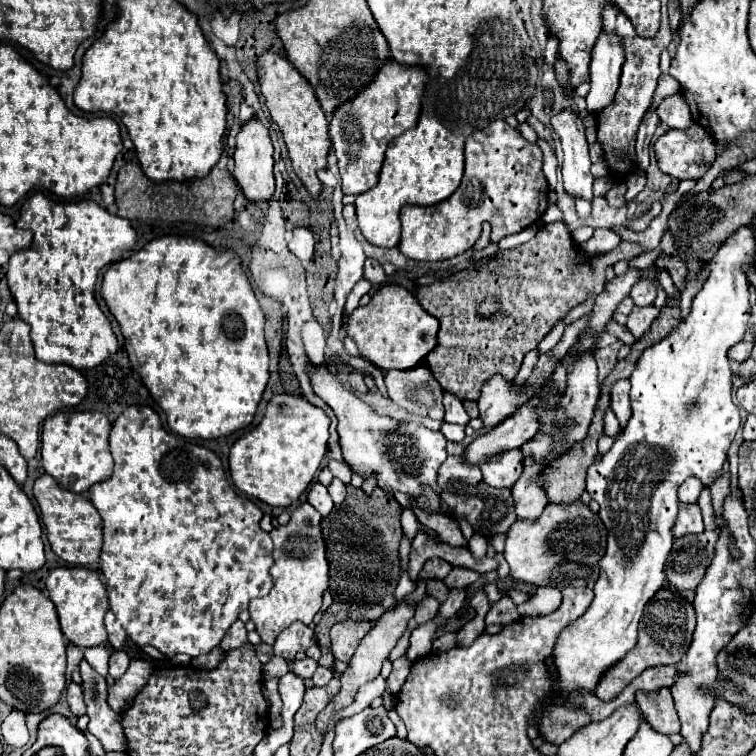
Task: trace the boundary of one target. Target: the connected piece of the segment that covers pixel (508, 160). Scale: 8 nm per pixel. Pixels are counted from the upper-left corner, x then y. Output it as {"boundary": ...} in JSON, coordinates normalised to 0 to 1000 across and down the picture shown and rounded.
{"boundary":[[[653,159],[640,172],[630,172],[616,183],[616,225],[606,251],[590,267],[582,267],[577,272],[534,272],[529,278],[529,333],[545,344],[590,344],[622,331],[635,315],[640,294],[651,296],[651,320],[661,320],[667,312],[698,302],[725,275],[725,241],[717,228],[717,212],[717,198],[709,190],[698,188],[683,169],[672,167],[667,159]]]}

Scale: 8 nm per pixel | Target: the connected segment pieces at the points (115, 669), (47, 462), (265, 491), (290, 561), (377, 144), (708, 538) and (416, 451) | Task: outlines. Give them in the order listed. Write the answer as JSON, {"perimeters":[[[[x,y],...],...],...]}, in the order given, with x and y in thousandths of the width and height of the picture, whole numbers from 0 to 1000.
{"perimeters":[[[[151,860],[148,868],[146,868],[146,886],[143,886],[143,894],[148,894],[151,899],[156,899],[167,884],[172,878],[172,868],[164,862],[164,860]]],[[[77,545],[61,553],[56,566],[56,611],[58,622],[71,630],[79,646],[87,646],[101,653],[116,651],[127,638],[135,638],[146,630],[151,608],[143,593],[146,556],[138,545]]],[[[362,521],[354,529],[352,548],[347,558],[333,569],[317,577],[310,590],[304,593],[304,630],[310,643],[323,651],[331,659],[341,659],[357,669],[373,669],[381,672],[386,669],[397,653],[407,646],[413,638],[429,601],[431,601],[431,585],[434,585],[434,563],[437,553],[431,545],[410,532],[405,532],[399,524],[386,524],[386,521]]],[[[405,664],[386,675],[386,688],[381,693],[365,696],[357,704],[362,717],[362,749],[357,757],[362,775],[354,788],[336,791],[328,804],[331,820],[349,852],[362,852],[365,841],[392,820],[410,825],[426,802],[426,783],[434,778],[434,741],[423,688],[426,683],[418,672]]],[[[521,77],[508,79],[505,90],[495,98],[492,108],[484,111],[468,130],[452,135],[437,156],[439,193],[447,209],[452,251],[455,257],[479,257],[500,243],[503,222],[508,214],[508,201],[513,190],[548,169],[556,146],[563,108],[569,106],[569,95],[558,87],[532,87]]],[[[939,646],[929,648],[926,659],[923,659],[923,667],[931,677],[931,693],[934,693],[934,701],[929,706],[918,706],[918,709],[905,709],[905,712],[897,712],[892,714],[892,722],[889,722],[889,730],[884,735],[884,743],[881,743],[881,765],[884,765],[884,772],[894,780],[918,780],[926,767],[931,765],[934,759],[934,751],[939,749],[942,743],[942,735],[944,735],[944,720],[950,714],[950,704],[947,704],[947,693],[944,693],[944,677],[942,677],[942,653],[939,653]]],[[[413,487],[410,489],[410,503],[415,508],[415,519],[442,542],[444,553],[447,553],[447,574],[450,574],[450,590],[452,590],[452,601],[455,608],[463,614],[463,619],[468,624],[476,624],[481,632],[492,624],[500,627],[500,643],[511,651],[534,651],[542,656],[556,656],[556,640],[569,640],[577,651],[582,651],[582,646],[577,643],[577,627],[579,619],[585,614],[585,608],[590,608],[590,579],[585,577],[585,571],[571,571],[566,566],[561,566],[558,561],[550,558],[524,558],[513,550],[503,550],[497,548],[484,532],[479,532],[468,519],[458,516],[439,492],[429,492],[426,487]]]]}

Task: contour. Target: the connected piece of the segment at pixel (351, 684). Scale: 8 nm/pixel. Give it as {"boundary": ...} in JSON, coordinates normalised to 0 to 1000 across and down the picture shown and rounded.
{"boundary":[[[532,794],[524,804],[508,810],[508,812],[497,820],[495,831],[481,841],[479,852],[471,857],[471,865],[468,865],[466,873],[460,876],[460,884],[450,892],[450,902],[452,902],[450,915],[447,915],[444,921],[439,921],[437,929],[434,929],[434,934],[421,944],[418,960],[421,960],[421,968],[423,968],[426,974],[434,971],[434,958],[437,958],[439,947],[468,929],[468,921],[471,921],[474,910],[476,910],[479,905],[484,905],[484,902],[489,902],[489,899],[497,899],[497,897],[503,894],[503,884],[505,884],[508,873],[513,870],[513,865],[516,865],[516,860],[524,854],[524,849],[534,841],[534,836],[537,836],[537,831],[540,831],[540,823],[542,823],[542,820],[548,817],[548,812],[550,812],[550,804],[553,804],[553,796],[550,796],[550,799],[540,799],[540,796]]]}

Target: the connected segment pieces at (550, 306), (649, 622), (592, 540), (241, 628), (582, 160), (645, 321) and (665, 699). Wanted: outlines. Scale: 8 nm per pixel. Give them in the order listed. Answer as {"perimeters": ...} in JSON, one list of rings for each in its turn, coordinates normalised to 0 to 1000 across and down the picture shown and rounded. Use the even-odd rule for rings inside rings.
{"perimeters":[[[[733,294],[717,299],[701,320],[661,331],[643,354],[619,354],[603,360],[590,373],[553,381],[553,399],[585,426],[579,455],[563,471],[563,481],[569,481],[587,516],[601,519],[608,529],[632,529],[635,511],[653,492],[683,497],[693,471],[712,458],[746,415],[772,399],[778,389],[799,384],[799,357],[804,352],[847,333],[844,323],[820,320],[810,333],[786,341],[786,357],[780,357],[783,344],[762,328],[746,294]],[[643,394],[667,399],[667,426],[638,426],[632,421],[632,405]]],[[[881,778],[870,780],[852,804],[847,831],[844,831],[844,852],[820,876],[815,876],[807,886],[796,892],[796,897],[788,905],[788,921],[796,926],[810,926],[817,921],[817,915],[825,907],[831,907],[854,884],[873,881],[873,878],[894,878],[905,868],[907,857],[913,854],[918,825],[921,825],[918,804],[910,794],[899,791],[889,780]]],[[[765,661],[759,667],[725,667],[712,688],[683,688],[669,709],[667,738],[675,746],[675,765],[688,770],[701,770],[706,775],[730,775],[730,778],[749,778],[749,775],[778,775],[791,767],[791,743],[802,730],[802,698],[791,680],[783,680],[780,672]]],[[[315,819],[304,828],[304,833],[299,836],[296,847],[291,849],[291,857],[299,862],[299,860],[307,860],[307,857],[317,857],[320,852],[328,852],[328,847],[325,847],[325,831],[323,823]]],[[[746,146],[730,156],[730,169],[741,180],[743,198],[746,198],[746,249],[749,254],[765,265],[772,262],[778,267],[786,265],[783,243],[786,233],[780,230],[780,206],[778,206],[778,188],[775,188],[775,169],[767,156],[757,148]]],[[[839,405],[836,413],[831,415],[831,426],[828,426],[828,434],[839,442],[839,447],[849,447],[849,442],[860,434],[860,429],[865,426],[865,421],[870,418],[870,407],[868,405],[854,405],[854,407],[847,407],[847,405]]],[[[870,910],[865,915],[841,913],[841,929],[854,952],[870,963],[870,968],[881,968],[884,974],[899,968],[899,952],[892,942],[892,929],[884,910]]]]}

